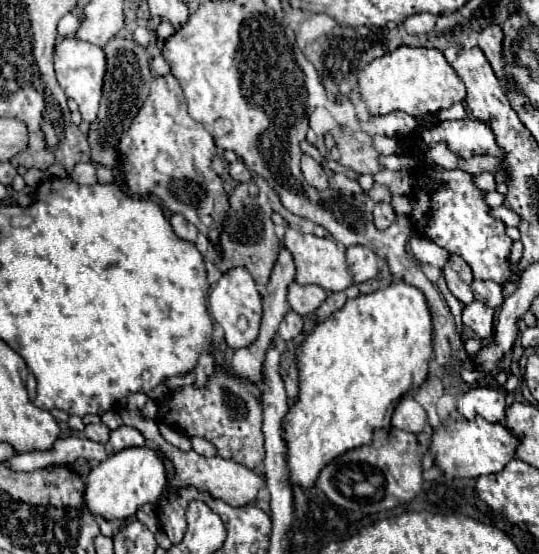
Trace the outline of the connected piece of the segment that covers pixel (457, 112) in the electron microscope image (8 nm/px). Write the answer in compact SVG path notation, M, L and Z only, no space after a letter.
M455 103L455 105L451 105L449 109L443 109L443 111L439 111L439 119L441 121L445 121L445 119L465 119L469 113L467 113L467 107L463 105L463 103Z

